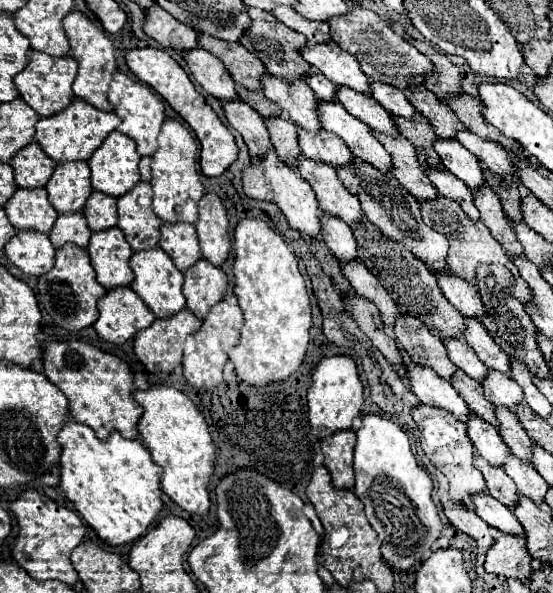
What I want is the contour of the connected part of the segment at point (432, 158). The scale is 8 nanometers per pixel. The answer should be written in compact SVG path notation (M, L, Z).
M416 113L416 119L412 119L412 121L406 121L404 117L392 117L392 119L396 121L396 129L400 129L400 135L404 135L414 145L416 155L422 161L420 165L432 167L432 169L444 169L438 153L432 147L436 135L424 115Z

